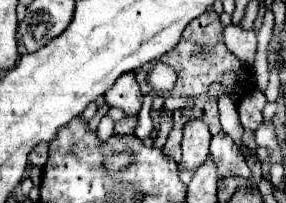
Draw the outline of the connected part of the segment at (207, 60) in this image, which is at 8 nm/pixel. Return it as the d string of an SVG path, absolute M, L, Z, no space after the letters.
M195 18L187 26L187 30L183 32L179 46L173 48L169 54L175 54L175 52L177 52L177 56L167 58L167 60L173 62L171 66L175 66L175 70L177 70L177 84L175 84L175 90L171 92L171 96L185 96L185 98L193 100L191 106L183 108L183 118L181 118L183 126L189 120L199 118L199 120L203 120L209 126L211 134L219 134L221 132L221 124L219 124L217 98L209 98L207 96L209 86L215 84L215 82L219 82L225 88L225 96L229 96L235 102L235 106L241 102L243 94L249 92L249 88L245 88L247 82L243 82L243 78L247 76L245 74L247 70L241 64L241 60L225 48L225 44L223 44L223 26L221 26L219 18Z

